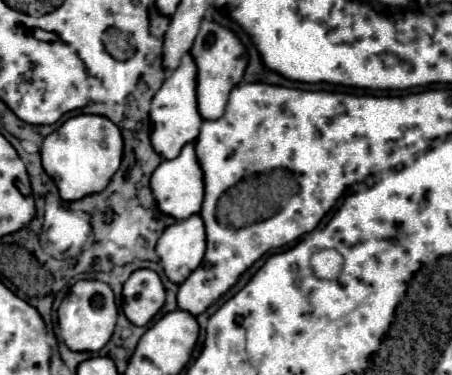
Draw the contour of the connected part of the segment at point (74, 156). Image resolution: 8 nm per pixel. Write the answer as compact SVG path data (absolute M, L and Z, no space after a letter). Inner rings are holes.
M80 114L68 118L58 130L48 134L42 144L42 166L56 182L60 198L66 202L80 200L90 194L102 192L120 168L122 160L122 134L120 128L104 116Z

